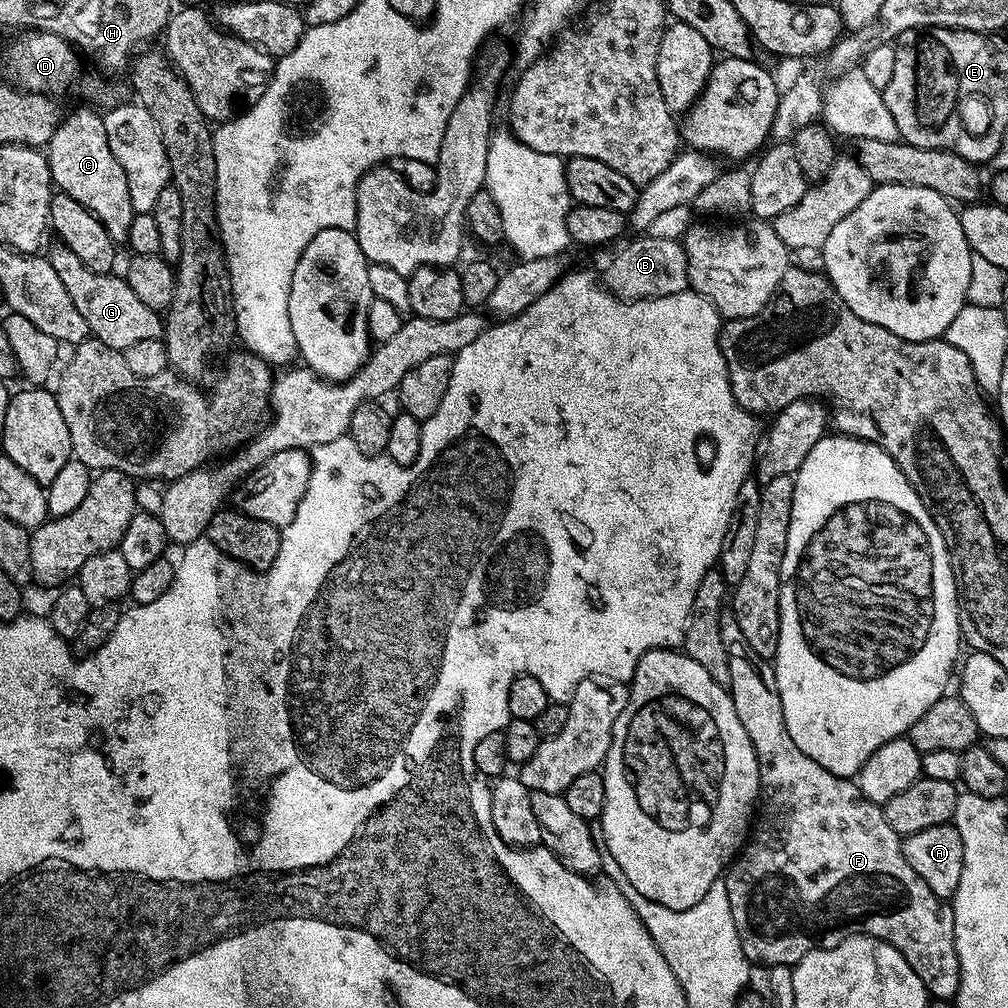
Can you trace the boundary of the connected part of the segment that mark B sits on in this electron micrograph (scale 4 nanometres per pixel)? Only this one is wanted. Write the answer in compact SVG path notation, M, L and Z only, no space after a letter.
M647 234L635 237L612 261L608 264L604 276L602 272L602 283L608 291L620 297L621 300L653 300L659 296L669 296L685 291L689 287L688 282L688 258L683 243L670 238L654 238Z

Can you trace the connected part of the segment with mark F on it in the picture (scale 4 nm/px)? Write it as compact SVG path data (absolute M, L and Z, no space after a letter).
M733 651L730 656L730 678L732 679L730 691L734 710L738 710L738 718L742 722L742 726L746 726L746 734L750 734L750 742L754 746L754 754L758 758L758 770L760 771L758 819L751 829L750 839L745 843L736 859L732 861L724 876L726 890L730 892L730 910L733 911L734 926L737 927L742 950L748 959L757 965L794 966L802 957L810 954L816 948L833 948L838 946L838 942L851 936L873 936L894 946L904 955L906 962L910 962L914 974L918 974L918 978L922 978L929 997L933 1001L955 1001L960 989L960 963L956 953L956 927L951 903L947 900L939 900L930 890L930 886L926 886L926 882L922 882L922 878L918 878L918 874L912 869L910 862L906 862L902 837L892 829L890 822L886 822L883 807L870 803L862 794L860 787L856 785L855 779L830 774L830 770L818 766L818 762L814 762L814 758L802 754L802 750L798 750L798 746L794 746L794 738L790 738L790 730L786 730L786 718L782 714L782 698L778 694L775 667L753 652Z

